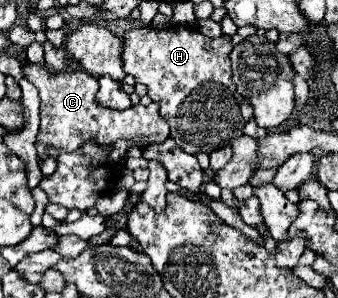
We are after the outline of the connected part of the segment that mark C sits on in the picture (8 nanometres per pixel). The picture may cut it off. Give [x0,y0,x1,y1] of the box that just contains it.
[24,64,168,152]

